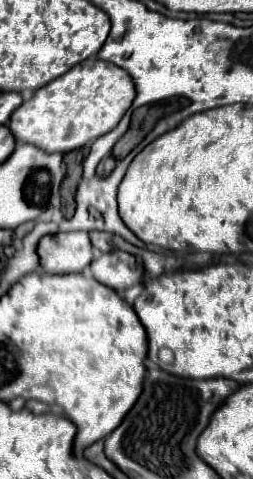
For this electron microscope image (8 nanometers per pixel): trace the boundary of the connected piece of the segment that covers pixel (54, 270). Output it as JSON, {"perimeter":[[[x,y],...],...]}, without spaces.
{"perimeter":[[[60,232],[40,240],[38,256],[50,274],[82,272],[92,262],[92,244],[86,232]]]}

